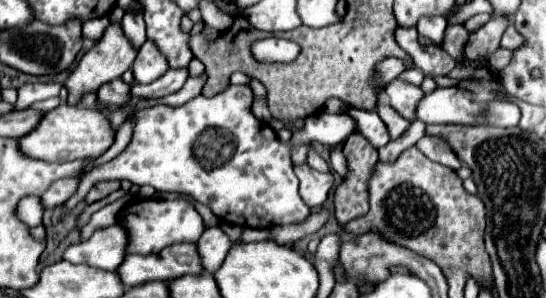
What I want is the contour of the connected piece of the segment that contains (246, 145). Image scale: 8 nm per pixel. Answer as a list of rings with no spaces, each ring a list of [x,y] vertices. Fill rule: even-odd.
[[[230,85],[228,91],[224,89],[214,97],[198,95],[182,107],[156,105],[138,111],[130,145],[116,159],[92,169],[82,177],[76,195],[66,201],[68,213],[100,179],[128,179],[134,185],[152,185],[156,191],[186,193],[194,201],[208,205],[222,223],[250,229],[270,229],[276,225],[302,223],[310,215],[310,207],[300,199],[298,193],[298,179],[292,169],[290,145],[280,143],[278,135],[272,129],[268,129],[268,133],[262,133],[266,125],[254,117],[250,107],[252,91],[244,85]]]

